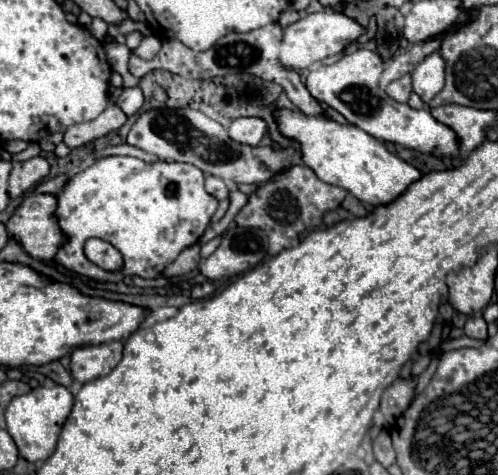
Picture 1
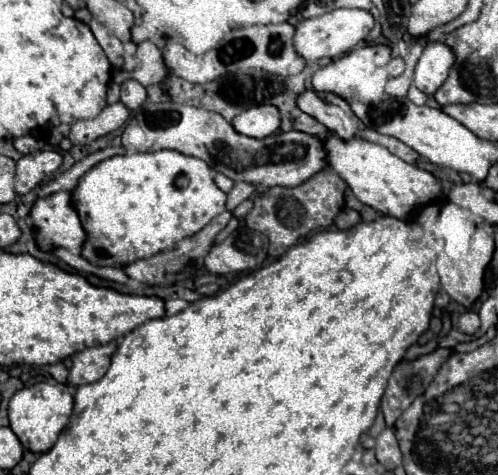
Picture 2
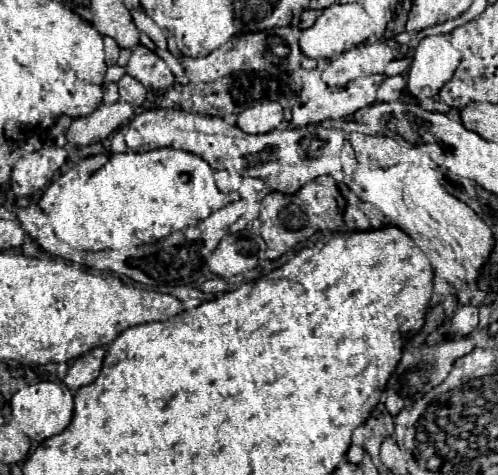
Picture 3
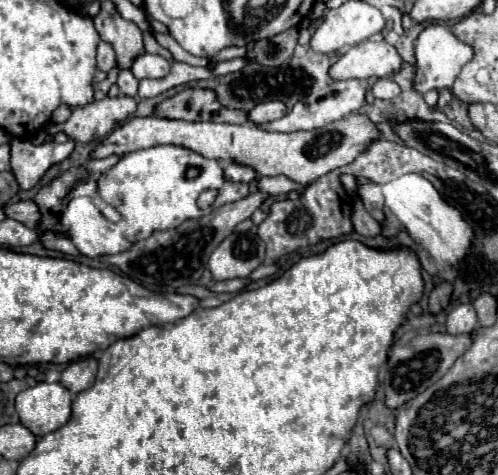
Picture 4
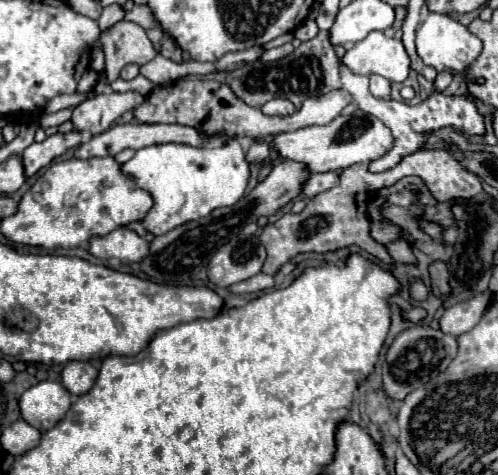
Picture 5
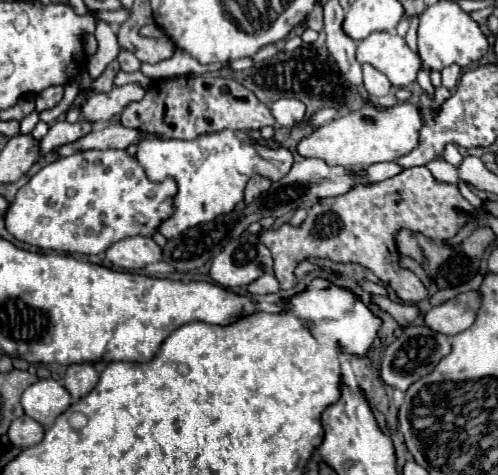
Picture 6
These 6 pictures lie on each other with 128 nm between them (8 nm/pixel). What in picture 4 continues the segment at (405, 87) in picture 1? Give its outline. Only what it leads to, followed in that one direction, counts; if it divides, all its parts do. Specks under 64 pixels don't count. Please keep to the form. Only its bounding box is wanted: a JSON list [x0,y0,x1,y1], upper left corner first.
[372,78,400,100]

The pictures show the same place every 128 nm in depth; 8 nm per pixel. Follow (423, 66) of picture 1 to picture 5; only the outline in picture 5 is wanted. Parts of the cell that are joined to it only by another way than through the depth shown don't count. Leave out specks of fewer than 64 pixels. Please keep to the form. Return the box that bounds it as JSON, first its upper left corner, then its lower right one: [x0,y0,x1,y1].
[416,12,482,74]

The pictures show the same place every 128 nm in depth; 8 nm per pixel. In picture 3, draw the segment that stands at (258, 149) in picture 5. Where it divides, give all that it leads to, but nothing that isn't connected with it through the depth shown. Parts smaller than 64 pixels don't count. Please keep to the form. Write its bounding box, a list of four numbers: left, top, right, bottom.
[216,170,242,192]

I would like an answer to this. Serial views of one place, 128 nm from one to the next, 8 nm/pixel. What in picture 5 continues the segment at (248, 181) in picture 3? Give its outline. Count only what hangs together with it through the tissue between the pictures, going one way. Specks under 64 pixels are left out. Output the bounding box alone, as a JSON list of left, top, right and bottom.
[302,172,338,198]

